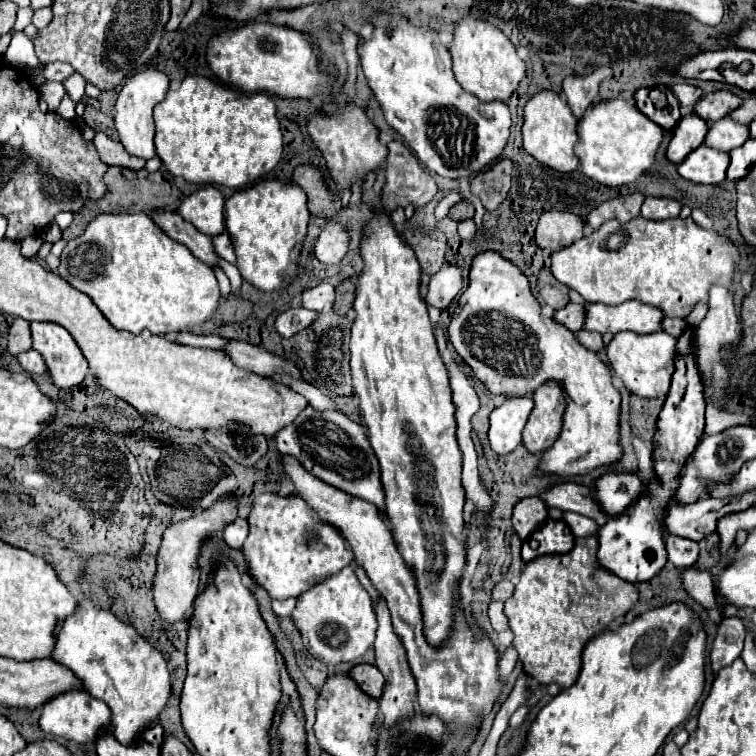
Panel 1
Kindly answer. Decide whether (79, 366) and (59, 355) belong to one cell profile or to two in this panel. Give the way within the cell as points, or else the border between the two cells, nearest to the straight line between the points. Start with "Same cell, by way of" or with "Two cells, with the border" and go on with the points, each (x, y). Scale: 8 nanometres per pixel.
Same cell, by way of (69, 362)

